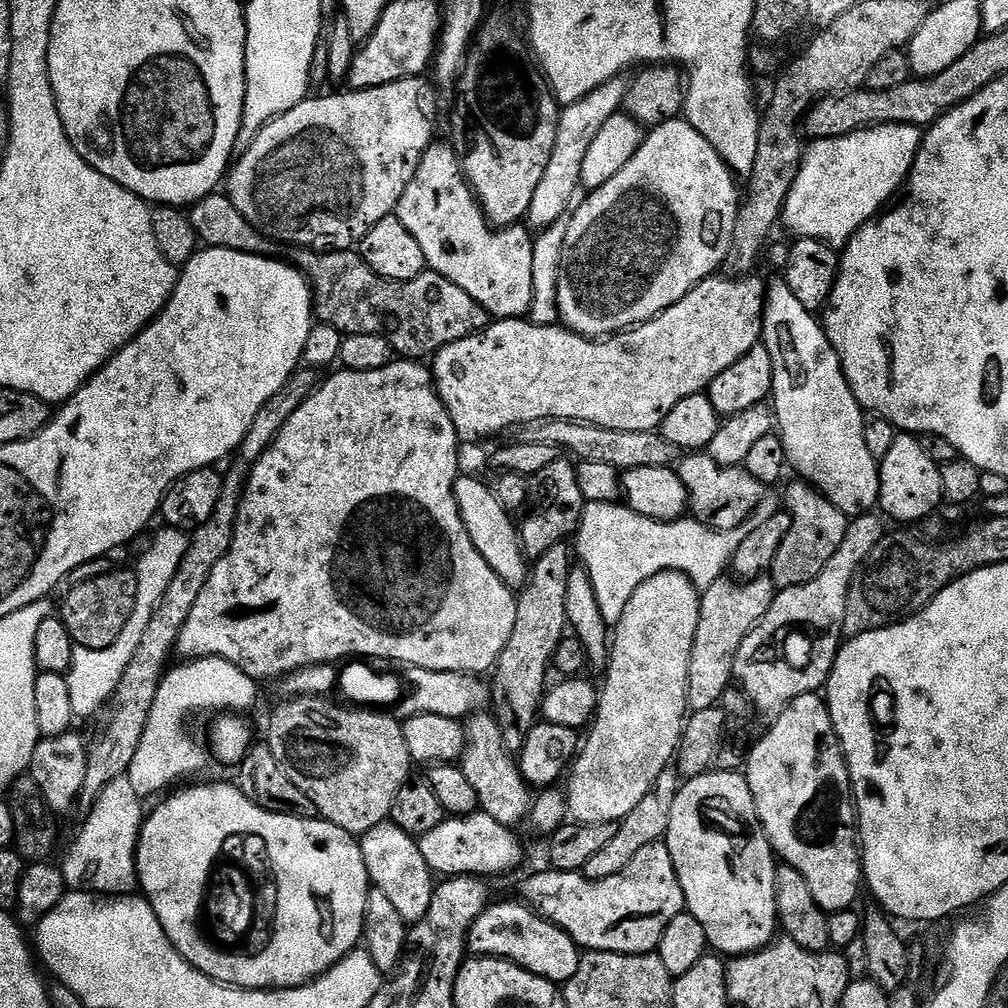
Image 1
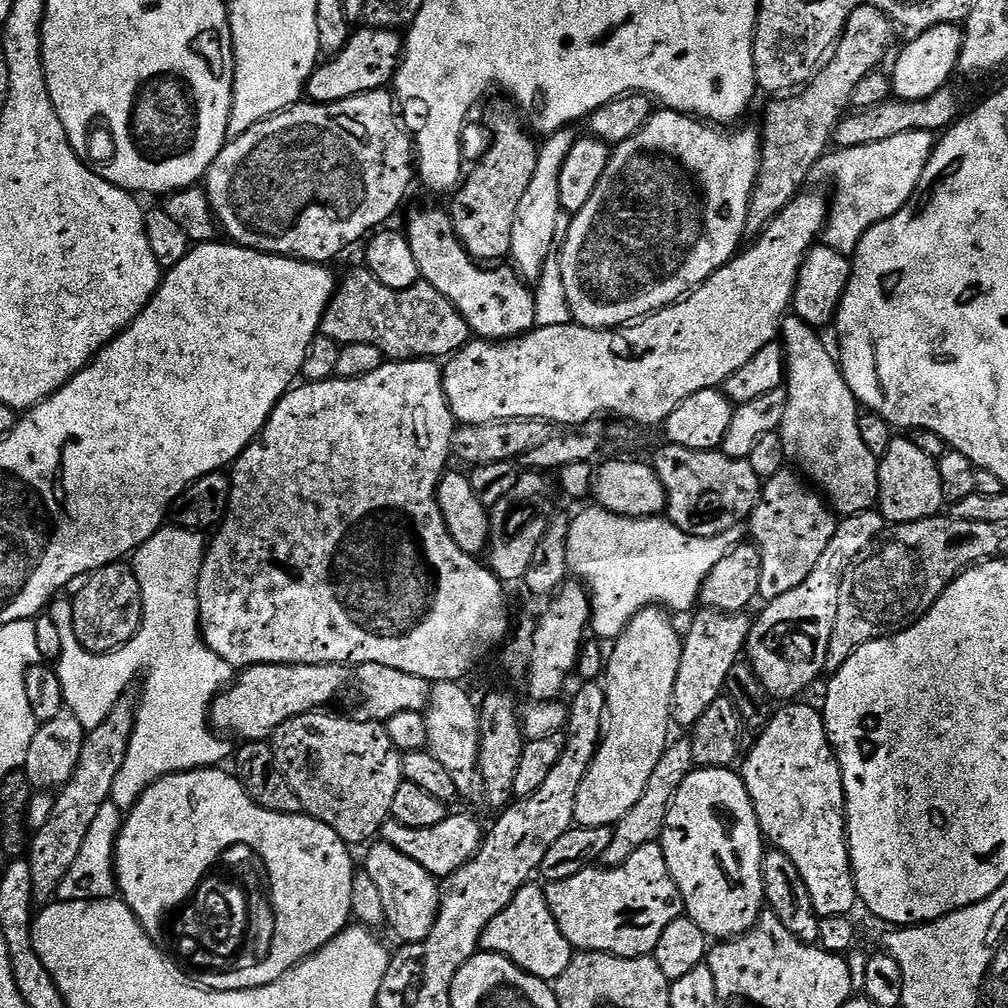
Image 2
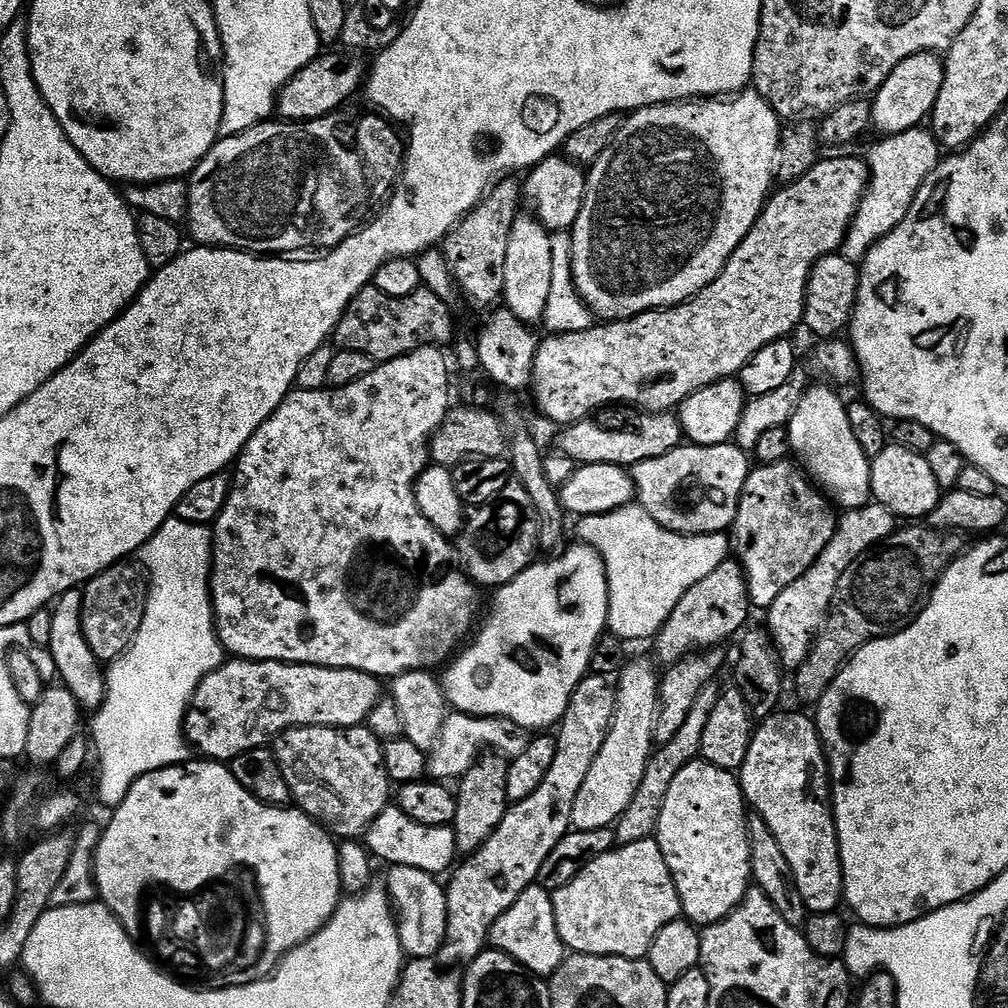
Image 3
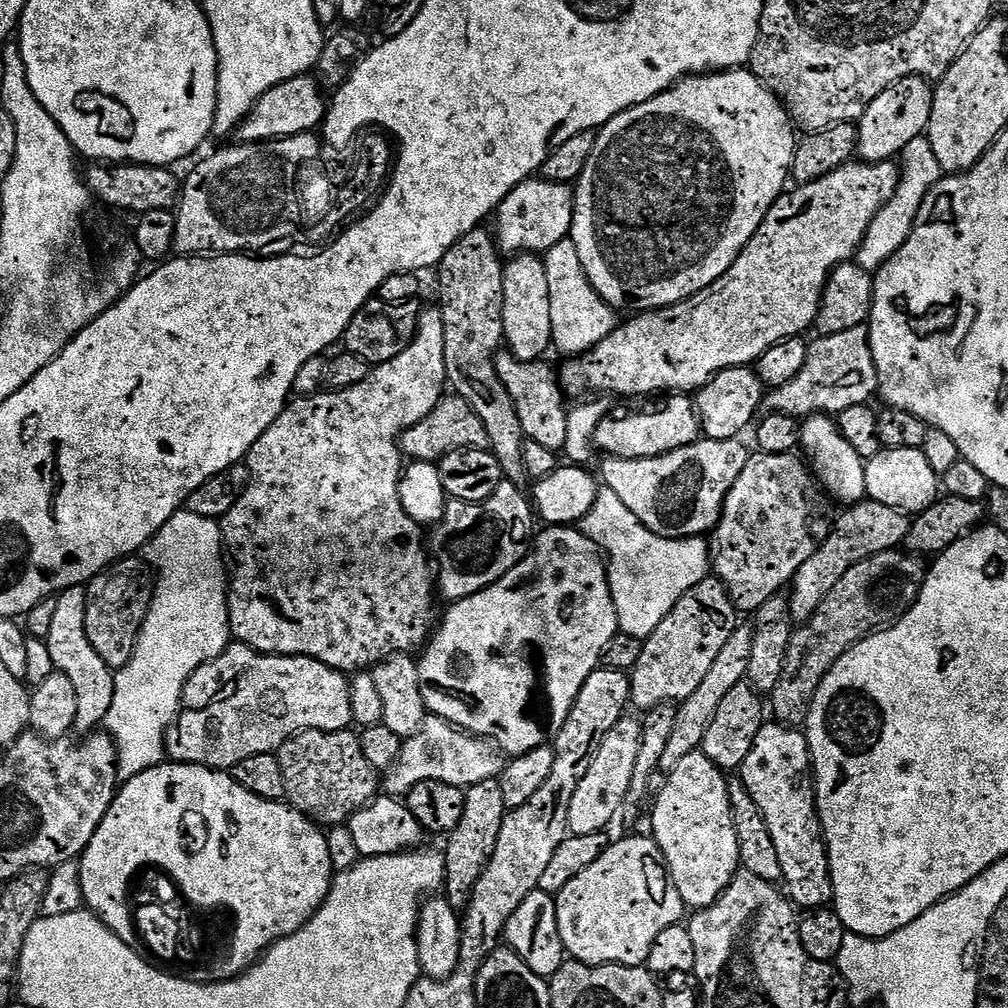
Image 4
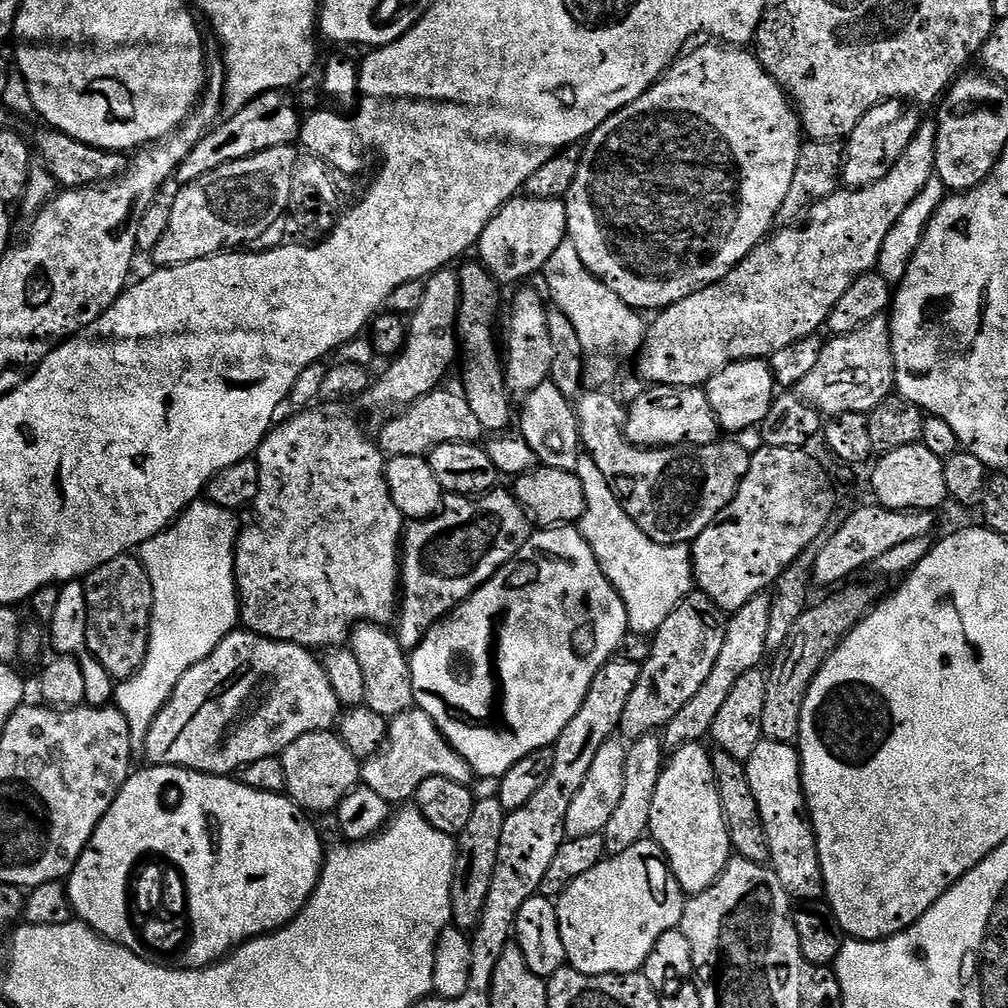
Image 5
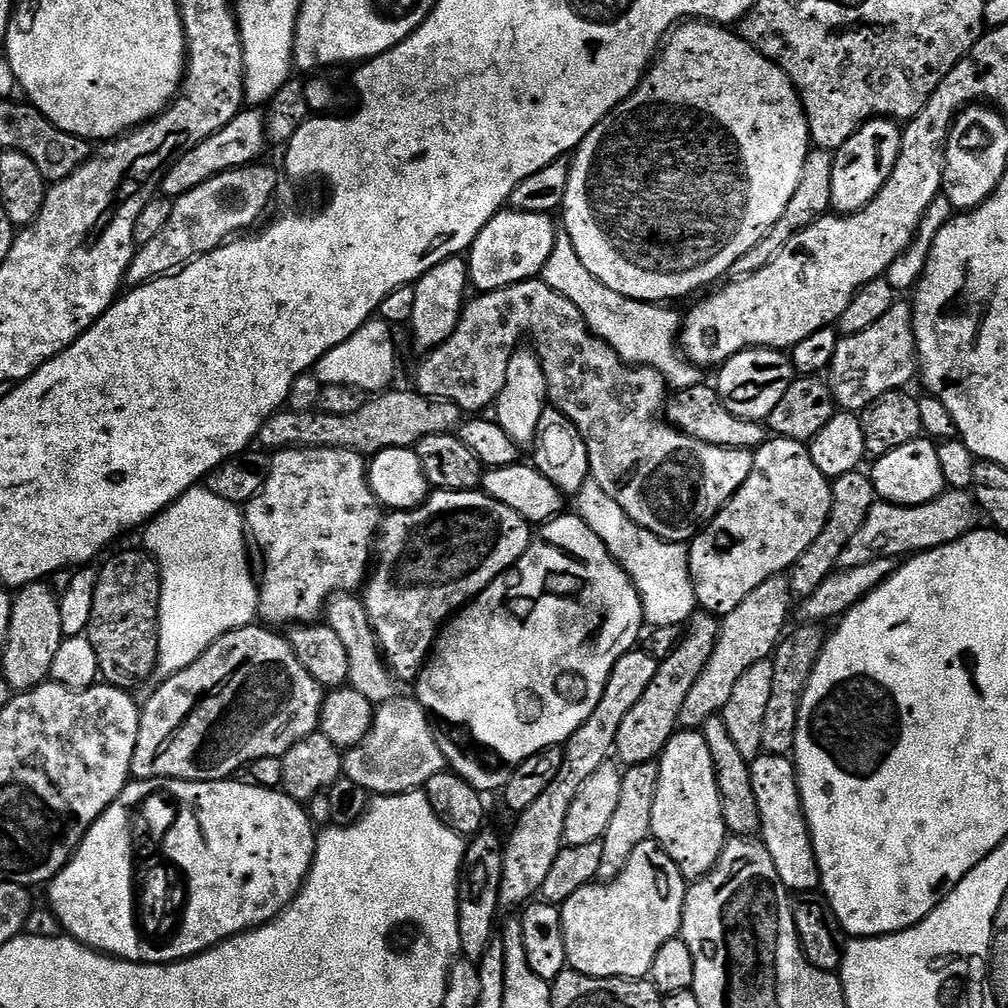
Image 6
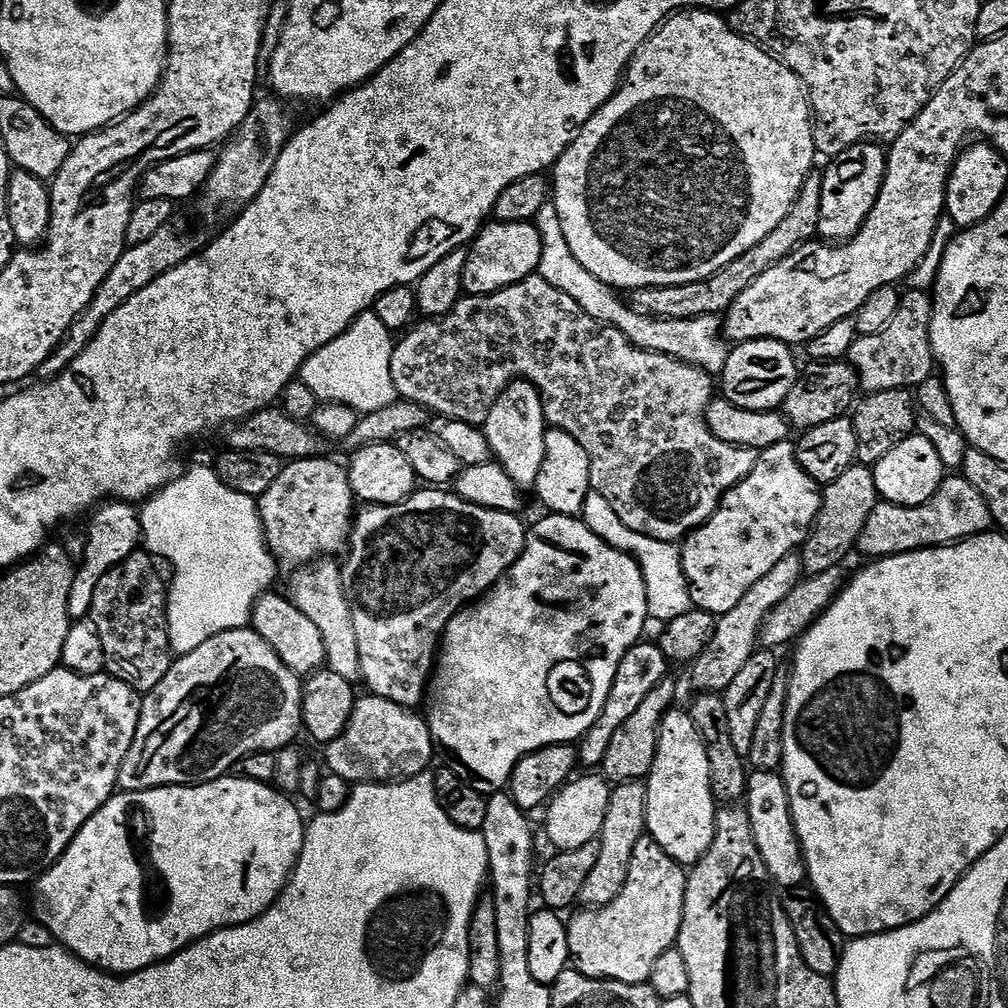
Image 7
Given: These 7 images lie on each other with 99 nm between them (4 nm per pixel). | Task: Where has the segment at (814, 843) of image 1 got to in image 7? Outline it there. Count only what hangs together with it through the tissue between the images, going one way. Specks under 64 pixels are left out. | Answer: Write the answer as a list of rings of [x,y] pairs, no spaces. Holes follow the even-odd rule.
[[[753,771],[748,778],[746,807],[750,814],[750,826],[754,830],[758,854],[762,854],[762,862],[766,862],[766,870],[772,875],[773,885],[781,889],[801,887],[808,880],[808,867],[804,861],[798,830],[794,826],[783,775],[779,771]]]

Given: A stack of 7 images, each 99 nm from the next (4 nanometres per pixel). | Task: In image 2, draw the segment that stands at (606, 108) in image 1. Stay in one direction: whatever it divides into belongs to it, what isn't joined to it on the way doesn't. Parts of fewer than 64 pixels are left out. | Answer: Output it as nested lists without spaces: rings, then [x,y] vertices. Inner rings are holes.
[[[571,131],[553,132],[547,137],[545,144],[539,145],[538,166],[534,166],[534,178],[530,178],[530,186],[518,205],[518,218],[514,226],[514,238],[510,238],[512,254],[511,263],[521,280],[535,282],[542,274],[542,266],[546,266],[546,258],[557,243],[556,231],[562,222],[562,209],[560,206],[560,179],[563,166],[573,146],[577,142]]]

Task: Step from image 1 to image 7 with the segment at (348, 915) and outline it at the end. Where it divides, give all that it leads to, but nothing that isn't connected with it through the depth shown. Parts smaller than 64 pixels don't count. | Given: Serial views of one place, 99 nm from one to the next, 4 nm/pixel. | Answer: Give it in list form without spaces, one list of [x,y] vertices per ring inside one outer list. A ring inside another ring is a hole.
[[[235,774],[223,776],[221,780],[211,780],[209,784],[151,788],[145,792],[117,791],[82,826],[82,830],[72,839],[58,862],[40,873],[34,884],[36,893],[32,896],[32,904],[30,900],[31,911],[32,908],[36,911],[33,912],[35,919],[40,920],[46,930],[50,930],[53,941],[59,947],[71,952],[91,968],[99,968],[122,977],[129,972],[140,972],[152,964],[160,964],[188,945],[211,936],[213,932],[237,928],[239,924],[257,920],[280,897],[289,876],[296,869],[306,831],[306,820],[300,817],[299,810],[288,800],[291,799],[272,784],[244,780]]]

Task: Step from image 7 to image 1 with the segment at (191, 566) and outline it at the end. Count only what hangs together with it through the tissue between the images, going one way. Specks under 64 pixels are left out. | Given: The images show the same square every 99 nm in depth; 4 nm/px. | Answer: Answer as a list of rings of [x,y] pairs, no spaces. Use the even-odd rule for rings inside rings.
[[[167,526],[162,530],[141,556],[137,566],[134,566],[136,573],[135,604],[130,622],[126,622],[125,629],[118,634],[118,638],[110,646],[104,647],[102,650],[90,651],[87,648],[77,647],[73,649],[71,666],[64,677],[68,686],[71,708],[75,717],[79,719],[94,715],[103,705],[105,707],[115,695],[118,682],[125,673],[126,666],[130,664],[134,650],[138,648],[138,644],[142,640],[147,623],[153,617],[158,602],[162,600],[166,588],[170,586],[171,579],[177,573],[179,563],[185,557],[189,535]],[[206,656],[202,660],[181,663],[182,666],[169,669],[165,677],[158,686],[158,694],[154,698],[154,704],[151,706],[150,717],[152,724],[146,722],[146,728],[142,734],[142,740],[139,742],[138,750],[134,754],[134,761],[128,767],[126,778],[131,783],[131,789],[136,796],[146,800],[164,789],[180,778],[190,776],[200,771],[208,759],[207,751],[196,744],[191,734],[185,730],[188,724],[188,718],[195,712],[216,712],[212,714],[244,714],[244,711],[256,700],[257,681],[251,680],[245,672],[238,670],[230,662],[218,659],[217,656]]]

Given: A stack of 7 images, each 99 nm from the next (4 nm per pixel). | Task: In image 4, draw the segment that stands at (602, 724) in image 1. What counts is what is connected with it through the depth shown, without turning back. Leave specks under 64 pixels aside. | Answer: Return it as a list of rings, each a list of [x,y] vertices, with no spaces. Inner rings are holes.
[[[625,714],[602,738],[598,746],[598,754],[594,754],[594,762],[590,762],[590,770],[586,778],[578,782],[578,790],[574,790],[574,798],[570,798],[570,818],[568,831],[571,835],[594,834],[605,831],[615,816],[621,815],[626,792],[630,790],[630,778],[634,778],[634,762],[638,762],[638,746],[642,742],[642,724],[632,714]]]

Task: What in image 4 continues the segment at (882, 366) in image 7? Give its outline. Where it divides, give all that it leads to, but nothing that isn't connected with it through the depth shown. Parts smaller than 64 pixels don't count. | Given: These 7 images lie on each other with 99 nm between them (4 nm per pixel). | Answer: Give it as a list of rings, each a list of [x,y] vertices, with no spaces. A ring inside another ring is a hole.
[[[867,327],[842,330],[842,334],[830,334],[813,339],[808,345],[806,366],[798,370],[796,377],[786,386],[771,389],[762,405],[765,413],[781,412],[797,418],[817,414],[839,414],[850,406],[867,404],[877,395],[880,383],[871,338]]]

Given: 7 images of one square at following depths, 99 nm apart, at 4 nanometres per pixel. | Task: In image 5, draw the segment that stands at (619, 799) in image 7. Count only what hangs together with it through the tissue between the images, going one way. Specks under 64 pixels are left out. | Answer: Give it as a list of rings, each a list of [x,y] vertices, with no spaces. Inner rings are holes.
[[[653,734],[633,740],[627,745],[627,749],[626,779],[622,781],[622,802],[618,802],[618,807],[614,809],[614,814],[611,816],[610,822],[606,822],[602,833],[604,850],[608,856],[617,856],[618,854],[622,854],[622,850],[630,850],[630,846],[634,846],[649,835],[650,809],[654,806],[654,790],[658,790],[658,778],[661,772],[663,772],[666,763],[666,749],[663,739],[659,735]]]

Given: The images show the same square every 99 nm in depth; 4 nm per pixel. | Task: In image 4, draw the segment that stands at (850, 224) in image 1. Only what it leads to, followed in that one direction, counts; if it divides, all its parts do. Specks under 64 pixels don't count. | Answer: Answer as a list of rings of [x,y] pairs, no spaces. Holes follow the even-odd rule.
[[[927,135],[914,138],[914,142],[904,148],[902,160],[906,167],[903,169],[898,190],[876,216],[876,221],[870,226],[854,257],[855,263],[860,264],[862,270],[873,274],[879,272],[894,253],[902,250],[906,238],[910,238],[910,230],[918,218],[918,210],[922,210],[922,202],[926,202],[926,194],[930,194],[930,190],[942,178],[938,158],[934,158],[934,146],[930,146]]]

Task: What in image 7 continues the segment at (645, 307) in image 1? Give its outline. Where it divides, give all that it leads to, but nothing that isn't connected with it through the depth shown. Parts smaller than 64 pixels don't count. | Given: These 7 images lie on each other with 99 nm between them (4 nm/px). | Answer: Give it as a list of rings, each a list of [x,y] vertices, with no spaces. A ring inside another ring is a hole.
[[[681,10],[669,16],[636,52],[636,59],[629,64],[618,91],[594,113],[586,126],[582,126],[574,142],[554,165],[554,203],[558,218],[562,218],[566,246],[570,246],[574,258],[578,258],[594,278],[617,290],[665,288],[710,278],[734,262],[734,258],[758,246],[758,242],[769,236],[774,226],[790,214],[806,178],[814,170],[812,163],[818,160],[813,127],[814,117],[804,83],[781,60],[756,41],[739,36],[723,15],[712,10]]]

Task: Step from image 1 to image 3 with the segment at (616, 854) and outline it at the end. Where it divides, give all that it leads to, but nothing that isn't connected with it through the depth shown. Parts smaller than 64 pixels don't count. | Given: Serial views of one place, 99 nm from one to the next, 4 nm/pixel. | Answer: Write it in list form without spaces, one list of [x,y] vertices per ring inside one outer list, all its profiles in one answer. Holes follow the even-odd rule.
[[[716,682],[707,684],[702,690],[702,694],[698,694],[698,698],[694,698],[694,710],[690,710],[690,714],[686,714],[686,722],[678,730],[678,734],[674,734],[674,738],[670,738],[670,742],[659,745],[653,751],[646,770],[642,774],[642,782],[638,782],[638,790],[634,794],[634,798],[630,798],[630,806],[626,806],[626,810],[614,825],[617,845],[633,844],[655,837],[666,798],[666,790],[670,790],[670,782],[674,782],[674,777],[677,776],[678,770],[682,770],[682,766],[694,762],[700,756],[702,734],[706,731],[710,710],[714,710],[714,706],[718,706],[718,698],[722,691],[721,685],[718,685],[719,683]]]

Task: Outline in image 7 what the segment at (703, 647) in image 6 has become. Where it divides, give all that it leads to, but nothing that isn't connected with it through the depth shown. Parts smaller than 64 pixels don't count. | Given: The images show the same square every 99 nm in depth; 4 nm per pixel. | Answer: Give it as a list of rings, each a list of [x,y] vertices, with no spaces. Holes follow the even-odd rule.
[[[665,678],[649,696],[638,706],[638,711],[622,725],[619,730],[614,730],[614,739],[606,750],[606,758],[602,765],[602,775],[609,785],[625,784],[631,780],[644,780],[652,773],[654,758],[658,750],[660,727],[664,715],[673,711],[676,700],[676,684],[672,678]]]

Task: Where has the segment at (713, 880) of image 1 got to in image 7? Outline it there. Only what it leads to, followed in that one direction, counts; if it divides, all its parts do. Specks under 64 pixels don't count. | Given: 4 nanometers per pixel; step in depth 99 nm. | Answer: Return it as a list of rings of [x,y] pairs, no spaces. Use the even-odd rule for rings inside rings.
[[[673,710],[664,715],[658,738],[658,750],[654,758],[652,773],[646,777],[648,785],[648,801],[646,802],[646,832],[651,836],[670,858],[674,858],[682,866],[697,864],[710,850],[716,833],[716,813],[718,801],[712,796],[710,786],[710,758],[706,758],[706,746],[698,734],[692,721],[691,711]]]

